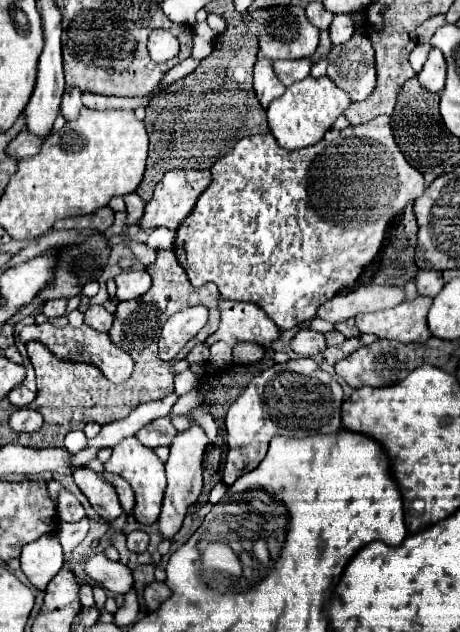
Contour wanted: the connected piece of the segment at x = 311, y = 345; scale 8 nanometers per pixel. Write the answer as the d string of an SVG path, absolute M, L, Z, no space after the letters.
M302 327L296 333L296 337L290 341L290 345L302 357L312 357L312 355L318 355L318 353L322 353L326 349L326 337L322 333L318 333L318 331Z

